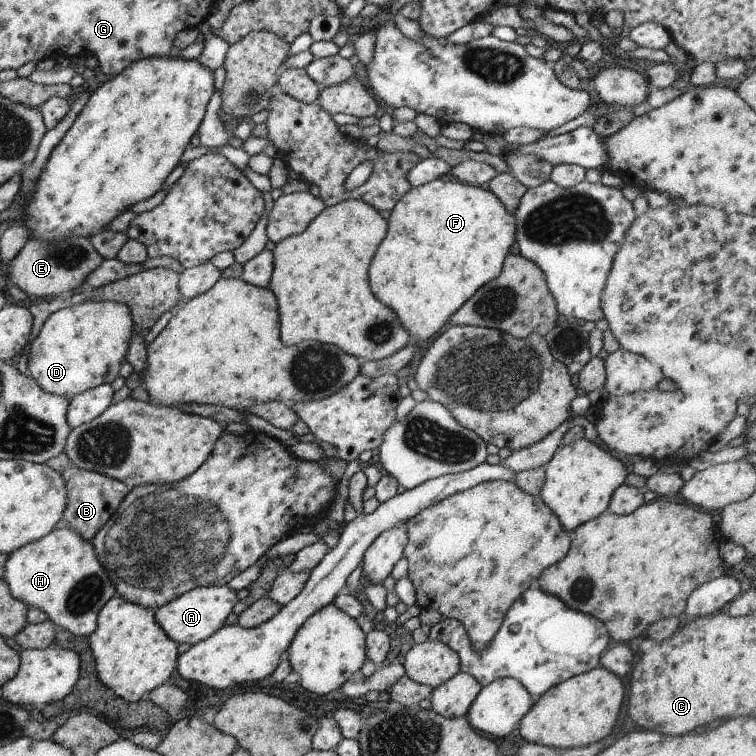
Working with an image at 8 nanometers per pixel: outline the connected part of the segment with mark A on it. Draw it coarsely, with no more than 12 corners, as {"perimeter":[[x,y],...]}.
{"perimeter":[[227,585],[194,588],[155,609],[176,645],[225,624],[237,601]]}

